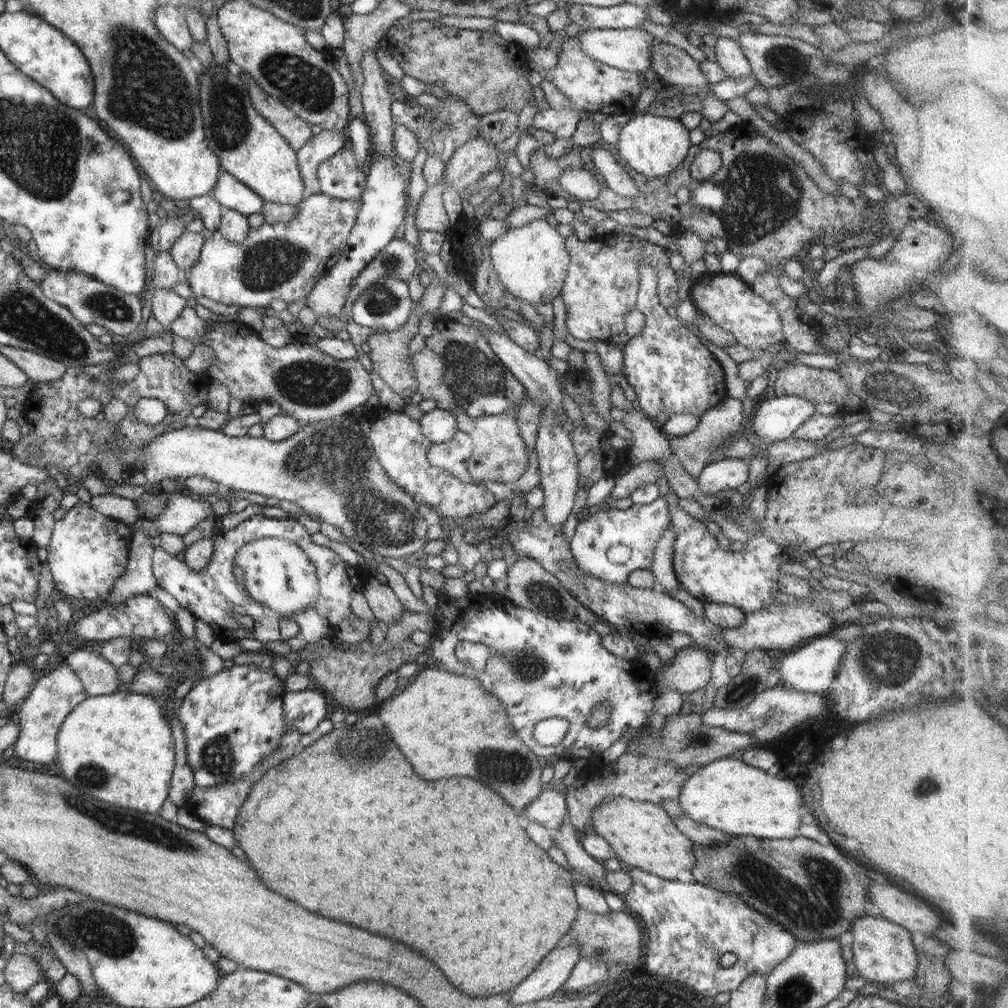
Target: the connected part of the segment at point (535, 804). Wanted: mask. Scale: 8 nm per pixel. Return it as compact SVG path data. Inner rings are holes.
M548 787L524 809L525 818L545 826L552 832L562 826L568 815L568 806L564 791L558 792Z

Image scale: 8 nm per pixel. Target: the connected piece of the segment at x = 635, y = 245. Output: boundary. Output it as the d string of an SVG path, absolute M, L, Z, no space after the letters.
M630 234L598 235L588 242L568 236L566 251L570 256L570 265L561 299L565 304L567 333L576 339L609 342L625 330L624 320L636 308L640 290L640 260L650 264L657 274L660 304L672 310L672 304L679 300L676 272L670 266L670 253L662 246Z

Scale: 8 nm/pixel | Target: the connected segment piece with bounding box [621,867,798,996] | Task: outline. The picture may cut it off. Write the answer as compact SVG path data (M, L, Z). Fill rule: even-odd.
M637 868L625 869L631 878L631 887L621 897L626 909L646 926L641 962L652 974L686 984L702 996L716 996L719 992L736 990L751 975L767 975L772 972L776 966L786 961L797 945L798 940L793 934L788 934L788 930L784 930L780 924L762 916L761 912L754 910L737 894L722 892L696 882L683 883L678 879L671 881ZM727 952L736 954L738 960L732 967L724 968L718 962Z

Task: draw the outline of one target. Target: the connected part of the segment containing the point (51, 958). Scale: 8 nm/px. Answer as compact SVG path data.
M29 941L28 943L17 942L14 948L16 954L26 954L37 961L40 965L43 976L50 982L58 982L64 978L67 973L67 967L58 959L55 952L48 951L38 941Z

